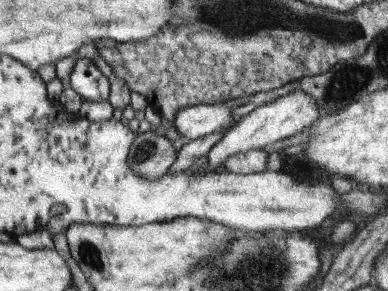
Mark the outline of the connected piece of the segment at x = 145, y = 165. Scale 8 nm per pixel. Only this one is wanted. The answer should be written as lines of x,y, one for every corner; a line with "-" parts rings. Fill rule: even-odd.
153,131
138,133
127,159
131,170
143,178
161,178
175,163
178,151
173,142

